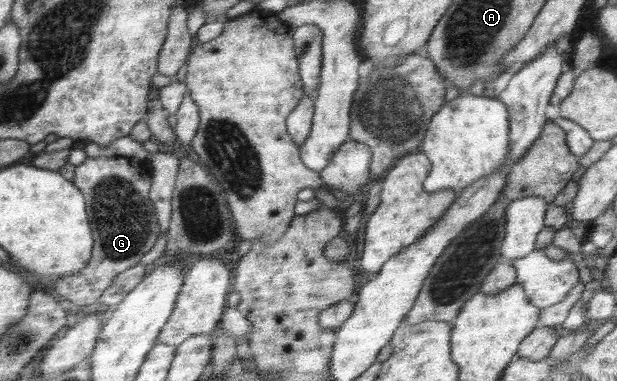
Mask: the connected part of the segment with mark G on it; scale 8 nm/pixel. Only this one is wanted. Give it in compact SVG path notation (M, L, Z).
M138 157L88 158L75 166L72 183L81 189L85 198L86 212L93 236L93 249L85 270L77 274L61 276L54 284L55 292L64 299L75 303L83 311L93 308L103 296L113 280L122 272L129 270L140 262L154 245L161 234L160 221L157 219L156 205L149 195L152 190L153 162L140 161Z

